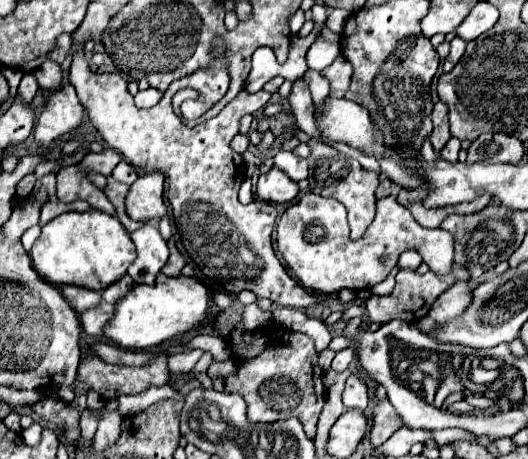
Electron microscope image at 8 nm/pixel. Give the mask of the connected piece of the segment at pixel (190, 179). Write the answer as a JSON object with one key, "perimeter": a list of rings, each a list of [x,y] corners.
{"perimeter":[[[215,38],[215,62],[174,81],[161,102],[147,110],[135,106],[133,96],[127,92],[127,84],[119,74],[93,74],[83,50],[77,50],[73,54],[69,82],[75,86],[91,124],[99,130],[109,148],[119,150],[125,160],[137,166],[137,170],[159,170],[168,178],[166,195],[175,218],[175,226],[177,230],[181,230],[181,242],[207,278],[219,282],[231,294],[251,290],[259,298],[269,298],[279,306],[297,310],[315,308],[319,304],[325,304],[325,298],[313,296],[303,286],[299,286],[287,274],[271,248],[271,230],[277,218],[275,206],[261,200],[243,206],[237,200],[239,186],[245,180],[245,160],[231,150],[229,142],[233,140],[233,134],[239,134],[239,118],[243,114],[257,114],[257,110],[263,110],[271,94],[265,90],[259,90],[255,94],[241,90],[215,118],[205,120],[193,128],[185,126],[173,114],[171,98],[177,90],[189,87],[199,92],[197,100],[185,100],[181,104],[181,114],[187,120],[199,118],[225,96],[229,86],[229,72],[223,54],[225,42],[223,38]]]}

